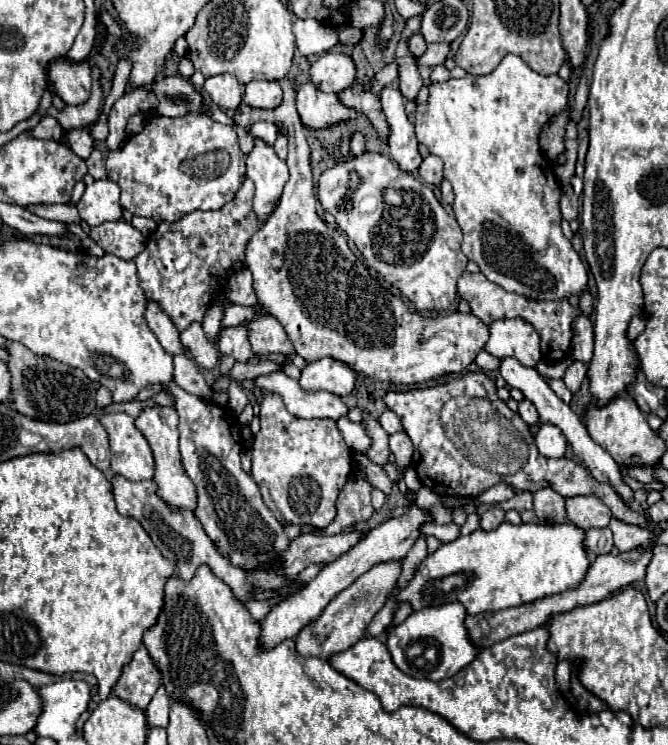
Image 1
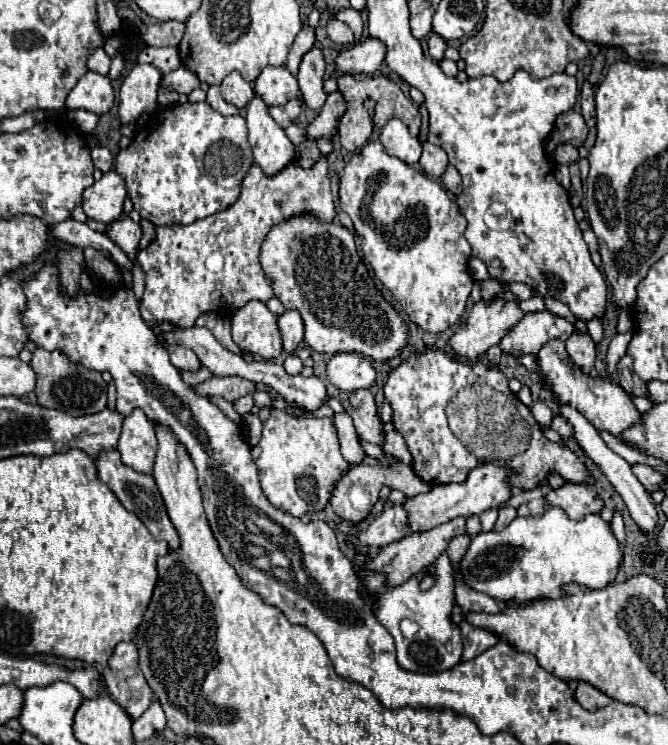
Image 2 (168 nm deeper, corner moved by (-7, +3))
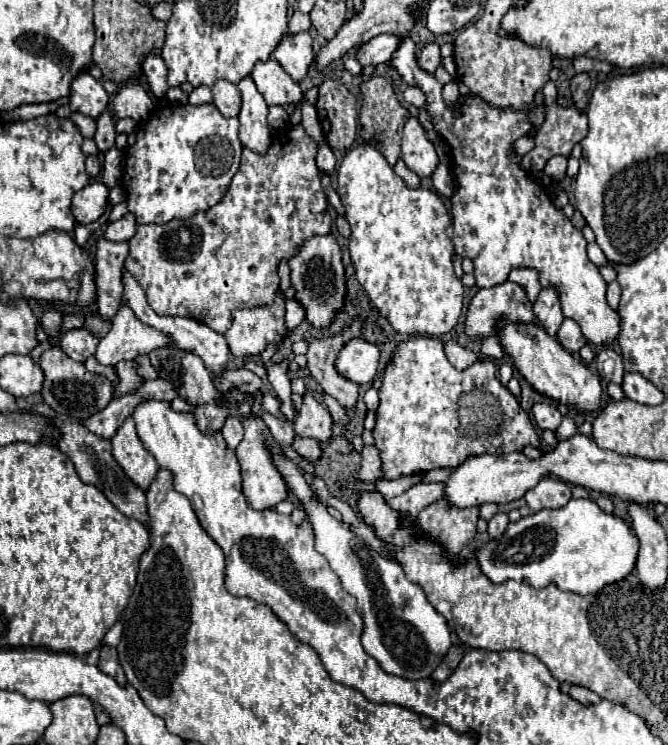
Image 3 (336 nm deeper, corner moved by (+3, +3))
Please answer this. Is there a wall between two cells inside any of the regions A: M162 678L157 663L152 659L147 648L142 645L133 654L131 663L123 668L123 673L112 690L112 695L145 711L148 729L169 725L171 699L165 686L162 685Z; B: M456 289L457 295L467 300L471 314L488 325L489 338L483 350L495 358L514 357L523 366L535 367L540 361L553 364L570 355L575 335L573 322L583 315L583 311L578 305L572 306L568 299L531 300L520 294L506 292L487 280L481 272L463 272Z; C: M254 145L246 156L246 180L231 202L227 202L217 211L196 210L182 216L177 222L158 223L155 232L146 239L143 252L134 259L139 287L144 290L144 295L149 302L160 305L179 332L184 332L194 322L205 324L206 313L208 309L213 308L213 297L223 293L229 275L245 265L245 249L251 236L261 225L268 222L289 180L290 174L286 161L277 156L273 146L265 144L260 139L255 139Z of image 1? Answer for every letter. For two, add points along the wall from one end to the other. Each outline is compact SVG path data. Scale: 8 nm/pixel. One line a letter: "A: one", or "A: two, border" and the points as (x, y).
A: two, border (162, 685), (154, 692), (145, 710)
B: two, border (488, 325), (498, 318), (521, 317), (539, 336), (539, 350), (542, 360)
C: two, border (246, 177), (252, 181), (253, 185), (251, 211), (262, 224)

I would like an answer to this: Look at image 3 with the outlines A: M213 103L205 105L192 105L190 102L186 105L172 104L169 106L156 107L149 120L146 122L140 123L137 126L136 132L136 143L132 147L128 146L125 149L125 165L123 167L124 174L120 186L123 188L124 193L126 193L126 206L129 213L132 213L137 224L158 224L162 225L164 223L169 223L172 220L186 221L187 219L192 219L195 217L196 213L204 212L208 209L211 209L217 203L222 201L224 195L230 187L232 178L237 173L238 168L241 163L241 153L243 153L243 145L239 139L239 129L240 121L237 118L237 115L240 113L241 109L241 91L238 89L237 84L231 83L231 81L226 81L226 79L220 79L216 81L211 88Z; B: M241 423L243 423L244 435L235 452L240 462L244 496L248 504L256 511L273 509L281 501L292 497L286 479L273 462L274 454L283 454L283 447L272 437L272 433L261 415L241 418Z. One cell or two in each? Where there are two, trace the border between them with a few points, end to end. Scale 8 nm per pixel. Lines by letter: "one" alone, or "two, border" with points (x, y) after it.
A: two, border (213, 103), (226, 116), (236, 117)
B: one

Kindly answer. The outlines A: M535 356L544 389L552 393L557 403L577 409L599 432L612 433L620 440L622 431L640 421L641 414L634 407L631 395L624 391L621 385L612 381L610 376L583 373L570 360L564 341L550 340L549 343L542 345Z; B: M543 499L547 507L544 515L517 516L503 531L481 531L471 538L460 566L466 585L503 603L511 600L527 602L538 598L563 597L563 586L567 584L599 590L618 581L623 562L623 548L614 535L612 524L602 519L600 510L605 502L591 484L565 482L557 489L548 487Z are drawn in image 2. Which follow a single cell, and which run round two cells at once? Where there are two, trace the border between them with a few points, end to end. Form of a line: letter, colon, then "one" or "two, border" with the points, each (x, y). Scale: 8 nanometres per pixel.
A: one
B: two, border (547, 507), (557, 506), (573, 519), (580, 519), (590, 512), (599, 514)

